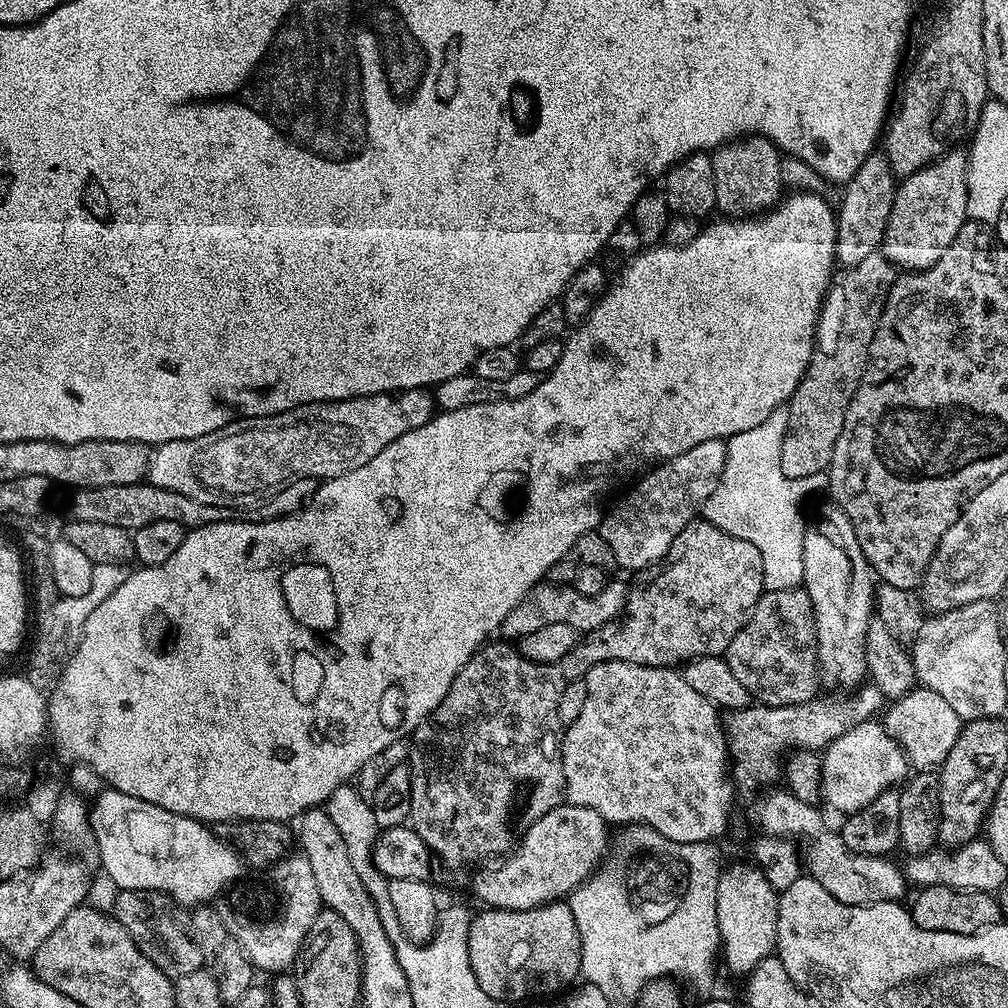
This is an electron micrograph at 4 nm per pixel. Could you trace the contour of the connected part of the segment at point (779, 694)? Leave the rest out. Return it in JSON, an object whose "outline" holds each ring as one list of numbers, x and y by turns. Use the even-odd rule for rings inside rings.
{"outline":[[801,586,762,593,742,630,734,634,726,659,734,678,761,705,777,708,813,699,818,692,816,619,808,591]]}

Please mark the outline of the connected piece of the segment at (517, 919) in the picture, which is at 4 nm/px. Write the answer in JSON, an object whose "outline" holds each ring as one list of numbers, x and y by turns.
{"outline":[[567,902,543,904,530,910,485,907,480,911,484,912,477,911,468,927,468,953,478,986,490,994,493,1002,524,1000,527,996,540,996,543,992,556,992,564,987,567,989,567,984,581,975,577,923]]}

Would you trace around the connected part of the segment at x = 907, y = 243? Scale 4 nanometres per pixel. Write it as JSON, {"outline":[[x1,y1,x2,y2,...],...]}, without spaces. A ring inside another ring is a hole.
{"outline":[[960,150,945,152,933,164,899,181,882,245,883,256,897,269,921,272,934,266,968,219,968,157,956,151]]}

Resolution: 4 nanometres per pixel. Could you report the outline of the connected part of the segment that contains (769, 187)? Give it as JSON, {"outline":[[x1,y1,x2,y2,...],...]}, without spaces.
{"outline":[[764,136,741,138,731,144,722,144,711,153,714,166,714,194,716,207,728,218,751,218,776,207,782,199,780,182,780,162,782,153,771,140]]}

